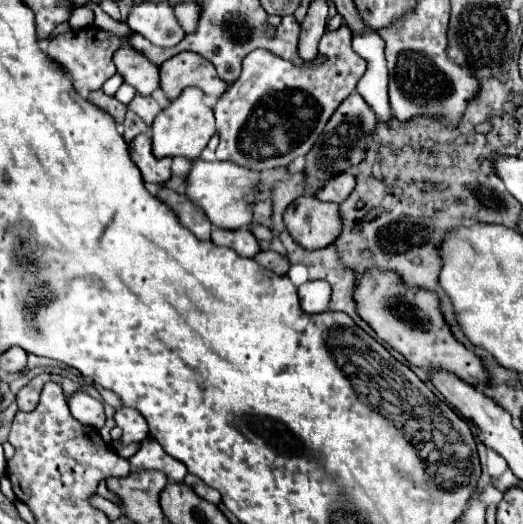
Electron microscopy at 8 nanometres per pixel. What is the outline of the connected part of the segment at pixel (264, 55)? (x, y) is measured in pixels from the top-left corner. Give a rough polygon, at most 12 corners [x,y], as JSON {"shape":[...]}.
{"shape":[[346,24],[320,68],[264,48],[212,106],[216,160],[288,166],[366,72]]}

